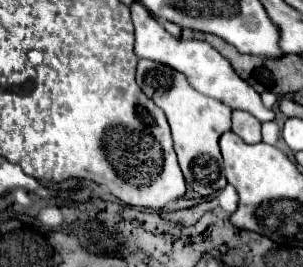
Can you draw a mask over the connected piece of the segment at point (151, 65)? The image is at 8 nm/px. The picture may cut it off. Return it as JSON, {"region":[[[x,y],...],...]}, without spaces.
{"region":[[[139,60],[137,66],[137,82],[141,90],[157,102],[159,108],[165,110],[171,132],[173,132],[173,142],[175,142],[175,152],[179,156],[179,166],[183,170],[185,182],[189,188],[193,188],[201,196],[211,196],[219,188],[227,184],[225,174],[223,174],[223,158],[219,152],[219,136],[227,130],[231,130],[231,108],[215,98],[209,98],[201,92],[197,92],[189,80],[177,72],[171,70],[169,66],[163,66],[153,60]]]}

